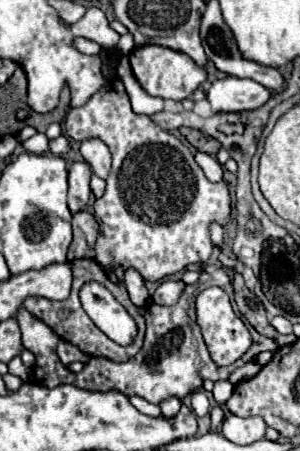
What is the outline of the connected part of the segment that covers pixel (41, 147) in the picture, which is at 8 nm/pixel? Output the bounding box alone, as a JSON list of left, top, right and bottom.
[22,134,48,154]

